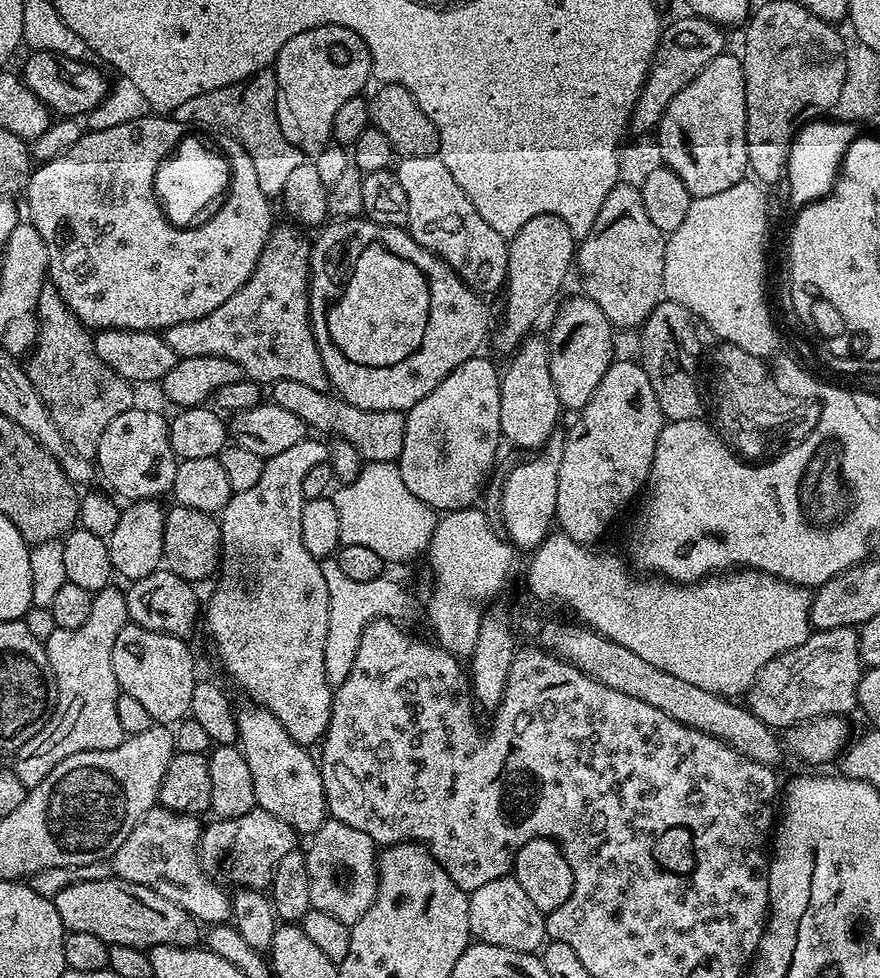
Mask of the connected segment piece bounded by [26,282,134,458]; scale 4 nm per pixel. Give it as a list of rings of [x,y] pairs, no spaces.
[[[51,282],[45,284],[38,297],[37,338],[26,360],[30,382],[38,390],[54,426],[62,430],[62,438],[78,454],[92,458],[102,442],[106,426],[126,410],[134,407],[133,385],[126,378],[114,374],[94,350],[93,333],[66,306],[62,294]]]

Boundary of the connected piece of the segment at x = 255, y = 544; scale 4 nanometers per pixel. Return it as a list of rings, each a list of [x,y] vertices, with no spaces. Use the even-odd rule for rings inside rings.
[[[308,436],[305,440],[294,443],[287,447],[286,450],[282,450],[281,453],[269,457],[264,463],[262,477],[258,480],[257,485],[255,485],[253,489],[233,493],[231,499],[228,500],[227,505],[223,508],[218,518],[220,522],[220,532],[223,534],[223,542],[227,549],[234,548],[237,550],[243,562],[254,572],[254,580],[252,584],[246,588],[245,576],[240,572],[238,567],[232,567],[229,572],[223,576],[209,602],[207,600],[204,612],[204,620],[206,624],[208,622],[218,658],[233,682],[245,692],[251,699],[249,700],[251,703],[254,703],[257,707],[268,709],[271,713],[275,714],[275,717],[282,722],[283,728],[287,730],[292,740],[305,746],[312,746],[312,743],[315,745],[318,741],[323,739],[325,730],[329,724],[333,693],[325,670],[326,633],[327,627],[329,626],[329,587],[326,585],[326,578],[322,575],[319,561],[314,559],[306,546],[302,544],[302,506],[305,502],[304,495],[301,494],[302,480],[311,467],[327,463],[328,461],[329,445],[326,442],[324,444],[320,440],[323,439]]]

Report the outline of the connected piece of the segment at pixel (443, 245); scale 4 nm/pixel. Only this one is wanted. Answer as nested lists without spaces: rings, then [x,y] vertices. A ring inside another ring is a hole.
[[[439,155],[434,156],[405,156],[395,165],[394,171],[398,182],[402,182],[402,190],[406,190],[406,202],[410,206],[410,214],[406,231],[412,235],[414,242],[418,242],[426,250],[447,262],[456,271],[463,284],[467,284],[473,292],[496,292],[505,287],[508,279],[508,240],[498,230],[493,230],[482,214],[474,210],[474,202],[466,198],[466,190],[454,182],[454,174],[446,170],[446,162],[442,162]]]

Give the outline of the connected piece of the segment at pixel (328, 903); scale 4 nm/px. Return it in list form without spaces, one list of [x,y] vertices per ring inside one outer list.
[[[329,817],[311,835],[308,857],[310,902],[312,908],[334,915],[339,921],[353,925],[373,904],[377,894],[378,846],[368,834]]]

